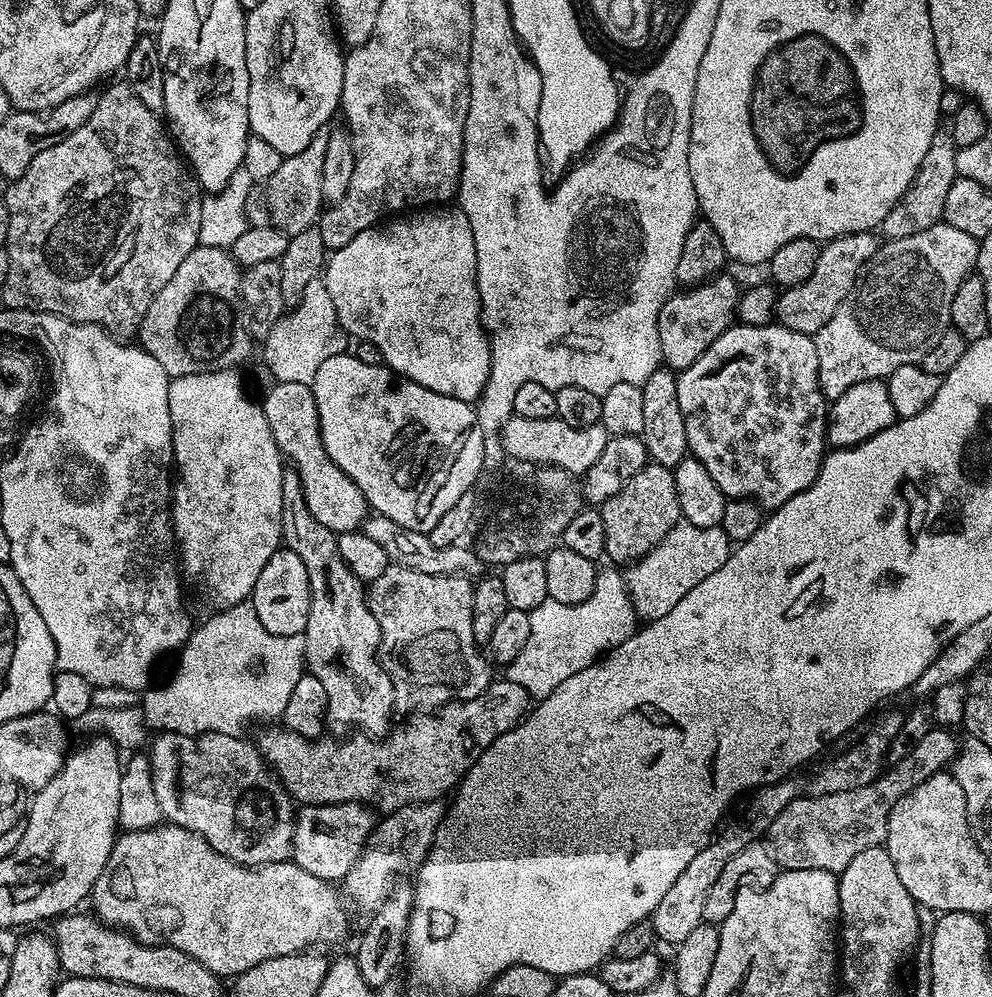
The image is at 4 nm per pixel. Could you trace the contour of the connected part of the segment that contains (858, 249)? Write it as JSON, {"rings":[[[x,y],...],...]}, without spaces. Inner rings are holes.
{"rings":[[[855,232],[827,241],[818,254],[818,266],[814,266],[814,274],[810,274],[806,282],[783,289],[777,295],[775,323],[815,337],[816,332],[822,330],[822,326],[826,326],[830,318],[834,318],[834,310],[838,310],[842,298],[850,294],[860,269],[875,254],[878,240],[874,237],[872,232]]]}

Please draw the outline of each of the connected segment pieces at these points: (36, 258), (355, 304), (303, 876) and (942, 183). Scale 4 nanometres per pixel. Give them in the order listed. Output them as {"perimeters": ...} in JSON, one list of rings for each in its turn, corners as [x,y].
{"perimeters":[[[[126,82],[109,83],[105,92],[98,95],[98,106],[94,106],[94,114],[90,119],[70,134],[70,138],[62,138],[58,146],[50,146],[50,150],[42,150],[30,166],[26,166],[26,174],[11,181],[2,198],[6,211],[10,213],[10,234],[7,249],[9,254],[9,273],[2,285],[4,291],[4,308],[25,308],[31,312],[49,312],[72,320],[75,324],[97,324],[106,332],[111,332],[117,338],[132,338],[137,335],[142,318],[150,306],[152,299],[174,278],[174,270],[182,266],[186,254],[198,247],[200,220],[206,216],[200,209],[202,189],[196,183],[193,173],[186,167],[171,135],[166,131],[161,117],[157,113],[146,110],[146,106],[138,99],[138,94],[130,90]]],[[[444,206],[439,210],[424,210],[419,214],[421,214],[421,216],[414,216],[418,214],[409,215],[412,216],[409,218],[409,220],[398,220],[402,218],[392,218],[387,222],[381,223],[379,226],[362,230],[360,234],[350,239],[350,242],[348,242],[346,246],[342,246],[341,249],[333,251],[331,255],[327,257],[326,263],[322,269],[322,279],[324,285],[326,286],[326,290],[330,294],[330,302],[334,302],[334,310],[338,314],[340,324],[344,328],[345,332],[348,333],[349,337],[355,338],[357,341],[369,340],[370,342],[374,342],[374,346],[378,346],[378,350],[382,350],[382,358],[384,359],[384,364],[387,365],[387,367],[391,368],[392,371],[396,373],[396,375],[403,376],[404,379],[409,380],[410,382],[418,382],[418,386],[426,386],[426,390],[434,390],[434,394],[446,394],[450,398],[458,398],[462,402],[472,404],[473,402],[479,400],[480,395],[482,394],[482,390],[484,389],[486,382],[488,381],[490,366],[492,365],[492,346],[488,342],[488,334],[487,332],[485,332],[484,325],[480,318],[480,295],[478,294],[478,290],[476,289],[476,255],[474,254],[474,230],[470,230],[470,222],[466,218],[466,214],[460,211],[459,207],[456,206]]],[[[164,822],[155,828],[143,828],[137,832],[125,831],[123,834],[117,835],[110,858],[106,862],[102,874],[98,874],[98,882],[94,882],[92,887],[90,904],[96,907],[95,915],[103,923],[135,936],[143,944],[165,944],[171,948],[177,948],[190,954],[190,958],[202,962],[202,966],[206,966],[206,970],[210,970],[215,976],[235,978],[246,970],[258,966],[258,962],[266,962],[270,958],[295,956],[297,952],[311,949],[313,946],[320,946],[316,944],[322,943],[323,940],[329,940],[332,944],[338,943],[348,932],[348,912],[344,909],[345,897],[342,892],[342,897],[340,897],[339,891],[341,892],[341,889],[335,883],[322,878],[314,878],[314,874],[302,870],[302,866],[298,866],[292,860],[266,864],[259,868],[247,868],[245,864],[235,864],[230,858],[226,858],[226,854],[220,854],[218,850],[214,850],[214,846],[210,846],[210,842],[206,842],[206,838],[185,828],[180,828],[177,824]]],[[[938,130],[934,138],[930,138],[930,150],[926,150],[926,155],[922,157],[922,166],[918,166],[914,182],[910,182],[906,194],[902,194],[898,202],[894,202],[894,210],[890,210],[890,214],[886,214],[886,218],[880,223],[879,231],[885,232],[888,240],[922,234],[922,230],[930,230],[930,226],[943,221],[946,194],[950,191],[950,186],[954,186],[957,177],[956,152],[957,146],[951,131]]]]}

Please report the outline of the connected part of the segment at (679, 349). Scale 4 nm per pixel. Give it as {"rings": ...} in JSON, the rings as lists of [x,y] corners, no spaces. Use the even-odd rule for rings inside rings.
{"rings":[[[717,274],[711,280],[704,281],[703,284],[697,284],[689,287],[687,290],[677,291],[668,297],[668,301],[662,306],[662,310],[658,310],[660,358],[669,369],[683,370],[691,366],[694,362],[698,362],[698,358],[702,358],[702,354],[706,354],[709,346],[726,329],[732,327],[736,320],[736,307],[738,306],[738,298],[740,297],[742,288],[741,285],[736,285],[734,277],[728,275]]]}

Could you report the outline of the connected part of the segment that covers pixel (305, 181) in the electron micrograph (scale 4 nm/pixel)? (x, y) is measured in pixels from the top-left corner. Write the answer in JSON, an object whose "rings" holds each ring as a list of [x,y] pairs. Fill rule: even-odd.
{"rings":[[[320,129],[310,140],[306,150],[285,157],[272,185],[258,184],[251,189],[244,205],[244,216],[253,227],[268,226],[282,229],[288,235],[296,235],[315,225],[320,208],[323,209],[324,206],[321,198],[321,182],[323,159],[326,158],[326,142],[329,141],[328,133],[327,129]]]}

